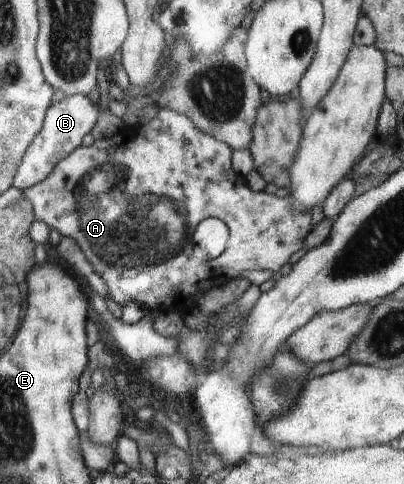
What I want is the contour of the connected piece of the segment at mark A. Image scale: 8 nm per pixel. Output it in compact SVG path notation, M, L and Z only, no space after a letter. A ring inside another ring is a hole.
M162 109L159 114L150 122L140 126L124 126L110 138L95 140L90 146L78 146L67 158L60 160L54 171L46 176L42 182L25 189L24 197L31 205L34 219L44 222L50 229L57 230L62 237L72 238L82 250L87 262L93 267L95 274L98 274L107 287L110 297L119 305L125 306L130 302L138 302L138 306L145 308L154 314L165 311L186 310L190 302L196 301L204 290L214 287L226 286L229 282L234 282L239 272L258 269L274 272L279 275L280 269L289 262L292 255L305 246L305 239L312 230L312 218L310 213L294 213L289 208L289 198L278 198L266 192L253 192L247 184L245 176L234 171L231 166L233 151L221 141L202 133L198 128L182 114L169 109ZM206 218L222 220L229 229L229 244L224 254L219 258L201 261L194 253L194 232L198 224Z

